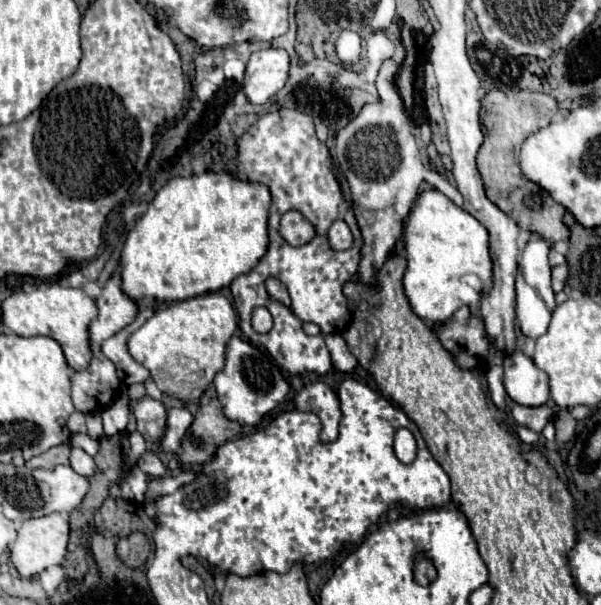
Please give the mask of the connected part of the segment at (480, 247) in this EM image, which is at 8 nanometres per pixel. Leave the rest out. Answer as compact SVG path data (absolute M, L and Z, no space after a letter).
M437 189L423 191L413 203L413 211L405 225L405 259L407 269L403 277L405 295L413 311L427 323L443 323L453 315L461 305L469 305L471 311L479 311L479 301L485 291L489 291L489 283L493 283L493 263L489 259L489 235L487 229L467 211L457 207L449 197L445 197Z

